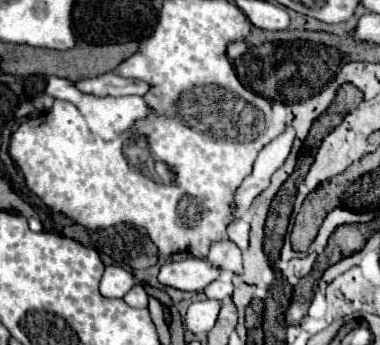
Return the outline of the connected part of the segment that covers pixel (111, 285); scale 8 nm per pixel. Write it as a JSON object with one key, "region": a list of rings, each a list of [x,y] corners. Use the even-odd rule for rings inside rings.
{"region":[[[110,265],[106,267],[102,281],[100,281],[100,293],[104,297],[124,297],[134,285],[134,277],[132,273],[128,273],[126,269],[118,267],[118,265]]]}

